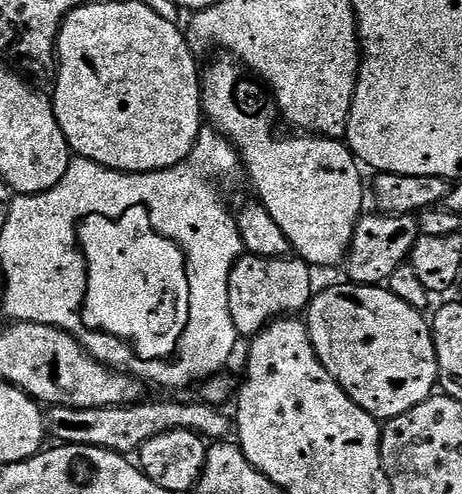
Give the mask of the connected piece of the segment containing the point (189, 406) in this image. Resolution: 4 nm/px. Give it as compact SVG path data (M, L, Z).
M204 400L189 401L184 405L181 401L148 401L131 405L112 405L111 407L99 407L98 409L72 409L66 405L55 405L47 413L47 433L54 442L66 445L90 445L100 449L110 449L116 453L133 455L140 450L147 439L155 439L155 435L163 435L167 431L186 429L192 433L208 439L210 442L220 441L228 438L231 433L231 421L220 413L218 406L206 403Z

